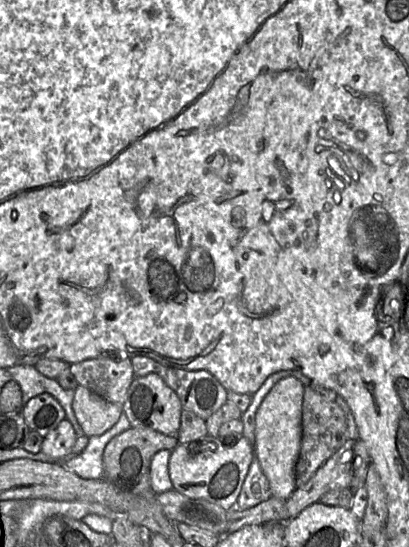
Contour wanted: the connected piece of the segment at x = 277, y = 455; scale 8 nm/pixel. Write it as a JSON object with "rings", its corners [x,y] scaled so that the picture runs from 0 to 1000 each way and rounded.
{"rings":[[[714,687],[682,695],[638,735],[623,759],[621,828],[655,876],[665,909],[702,914],[724,888],[724,848],[736,823],[743,706]]]}

